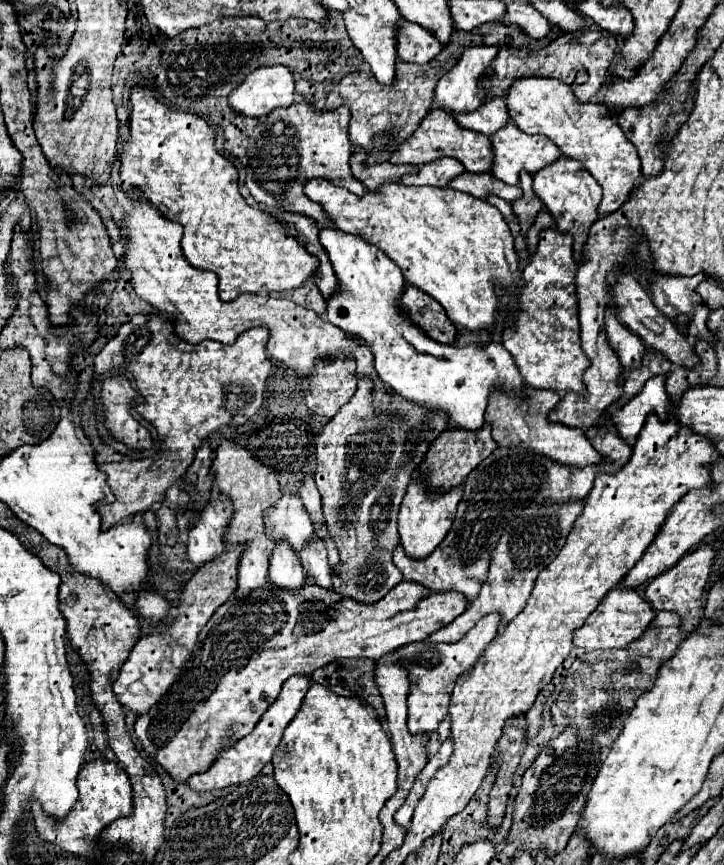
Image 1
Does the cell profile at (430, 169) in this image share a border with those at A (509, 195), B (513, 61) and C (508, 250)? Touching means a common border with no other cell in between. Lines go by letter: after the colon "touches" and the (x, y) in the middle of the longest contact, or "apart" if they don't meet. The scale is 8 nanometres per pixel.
A: touches (455, 177)
B: apart
C: touches (422, 186)

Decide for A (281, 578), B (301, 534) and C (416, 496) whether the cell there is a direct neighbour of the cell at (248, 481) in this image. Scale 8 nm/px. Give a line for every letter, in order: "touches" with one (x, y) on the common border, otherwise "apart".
A: touches (269, 562)
B: touches (264, 519)
C: apart

